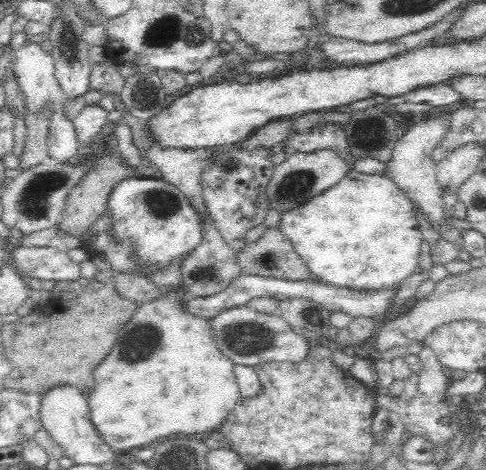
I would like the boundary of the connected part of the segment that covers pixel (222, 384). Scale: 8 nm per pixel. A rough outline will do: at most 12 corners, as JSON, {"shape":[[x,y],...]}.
{"shape":[[181,286],[122,325],[91,418],[132,454],[242,397]]}

